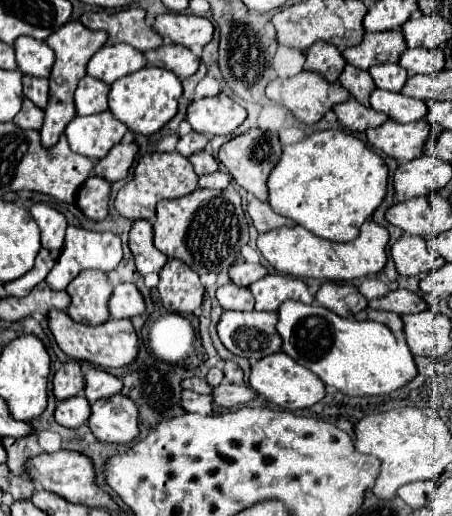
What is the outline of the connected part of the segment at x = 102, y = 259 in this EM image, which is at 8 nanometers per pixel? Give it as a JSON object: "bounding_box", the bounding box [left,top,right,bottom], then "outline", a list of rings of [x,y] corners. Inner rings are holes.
{"bounding_box":[47,227,123,291],"outline":[[[67,227],[67,235],[65,235],[65,243],[61,249],[61,255],[55,263],[55,267],[51,269],[51,273],[47,275],[47,285],[51,285],[51,289],[59,291],[65,289],[83,269],[99,269],[99,271],[113,271],[119,261],[121,261],[123,253],[121,253],[121,239],[115,233],[95,233],[95,231],[85,231],[81,227]]]}

